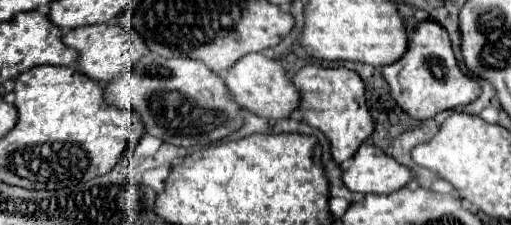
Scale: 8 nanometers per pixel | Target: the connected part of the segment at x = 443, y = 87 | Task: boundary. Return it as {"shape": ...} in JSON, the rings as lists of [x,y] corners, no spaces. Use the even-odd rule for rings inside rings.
{"shape":[[[406,19],[408,49],[392,65],[382,67],[382,77],[388,83],[392,99],[414,119],[430,119],[440,111],[468,105],[480,95],[480,83],[466,77],[452,53],[448,33],[436,21]]]}

